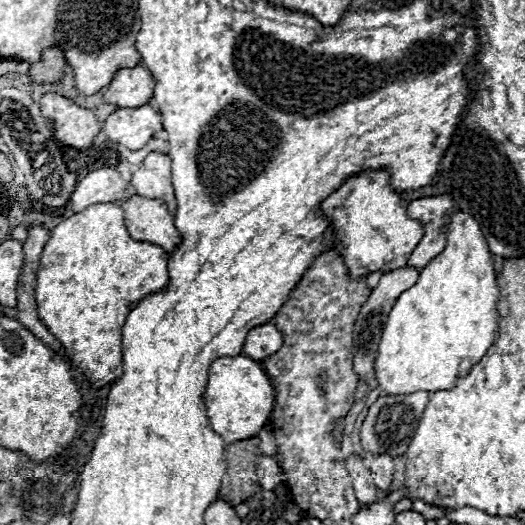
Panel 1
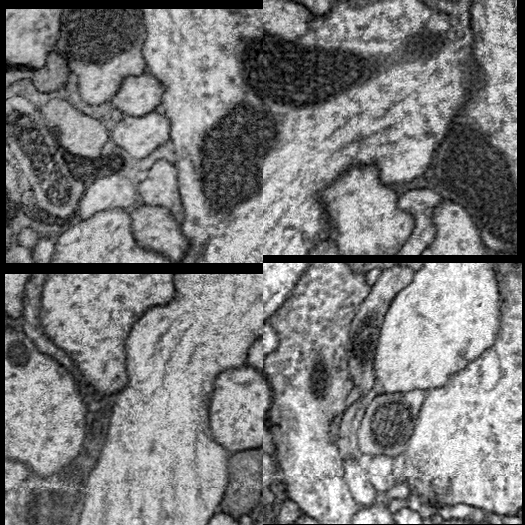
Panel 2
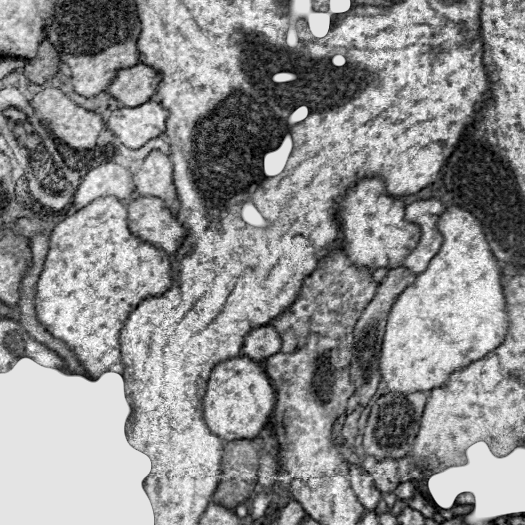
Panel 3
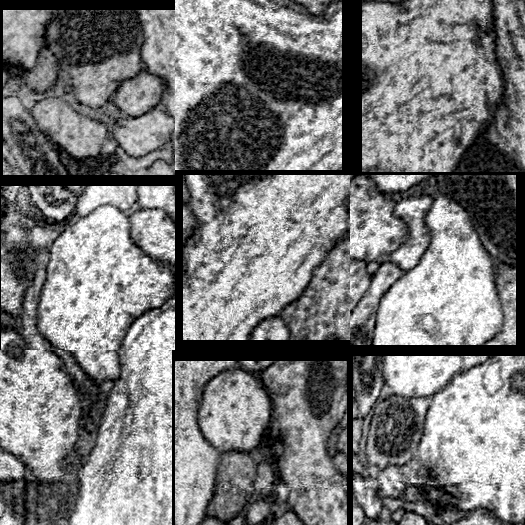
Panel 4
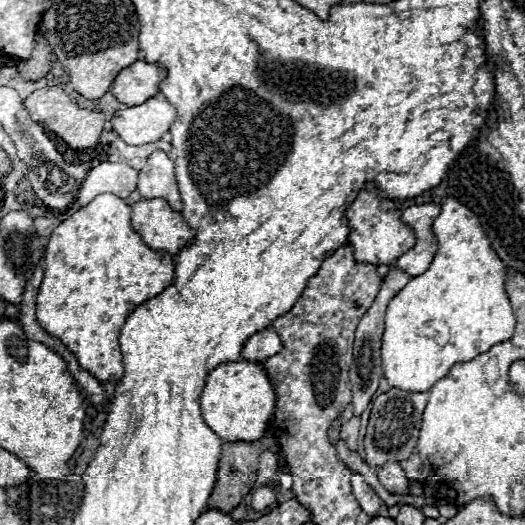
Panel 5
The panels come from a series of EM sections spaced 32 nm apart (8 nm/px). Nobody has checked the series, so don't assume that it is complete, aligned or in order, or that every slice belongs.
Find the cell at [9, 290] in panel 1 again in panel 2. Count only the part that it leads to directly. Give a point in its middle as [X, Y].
[9, 280]

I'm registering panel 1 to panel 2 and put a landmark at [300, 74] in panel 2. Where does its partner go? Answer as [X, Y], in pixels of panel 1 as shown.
[308, 82]

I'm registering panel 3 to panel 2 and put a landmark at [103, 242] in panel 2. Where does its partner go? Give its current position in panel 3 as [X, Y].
[97, 233]

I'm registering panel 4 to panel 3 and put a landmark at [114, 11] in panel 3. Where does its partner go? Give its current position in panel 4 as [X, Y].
[117, 21]

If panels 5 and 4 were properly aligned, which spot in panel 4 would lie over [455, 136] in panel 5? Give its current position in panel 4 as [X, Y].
[467, 133]

